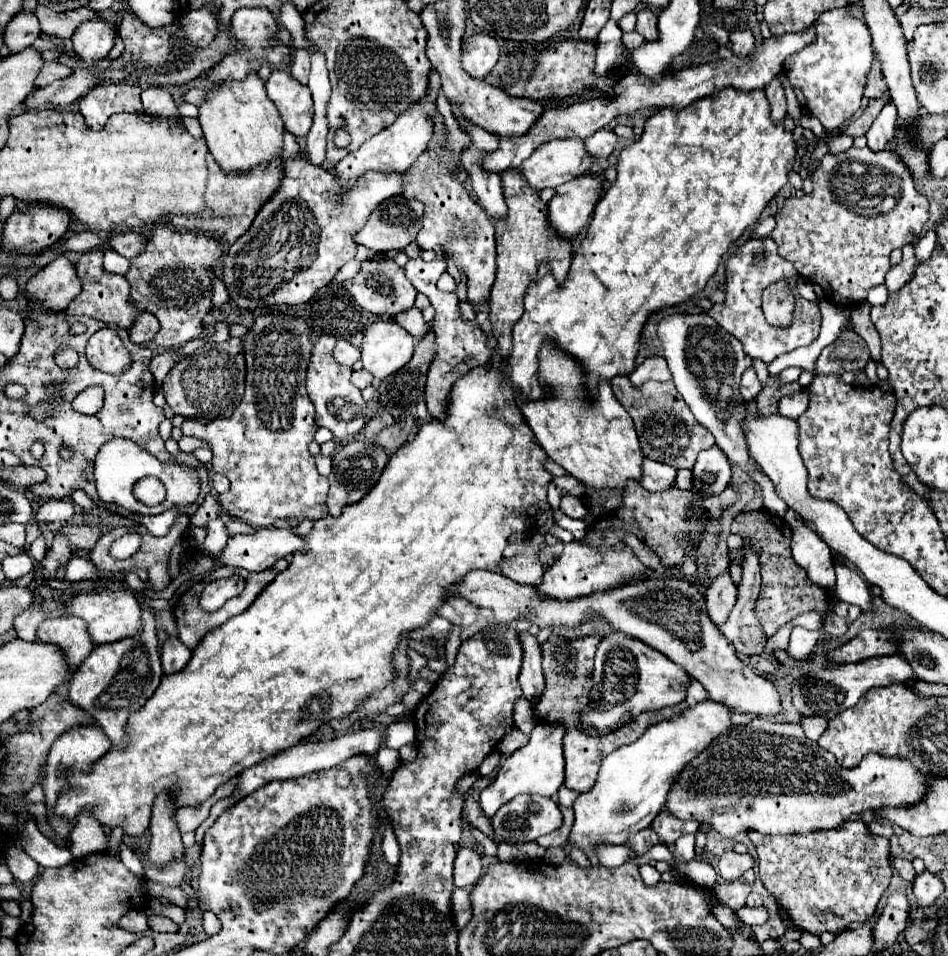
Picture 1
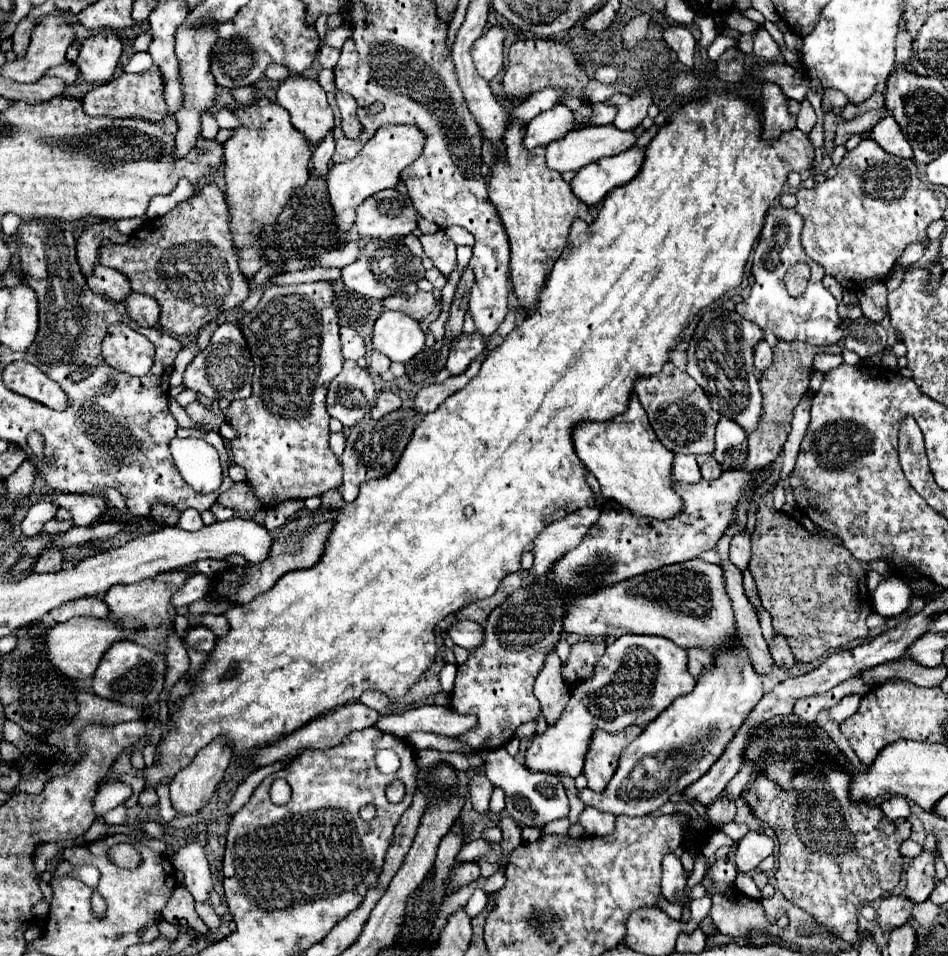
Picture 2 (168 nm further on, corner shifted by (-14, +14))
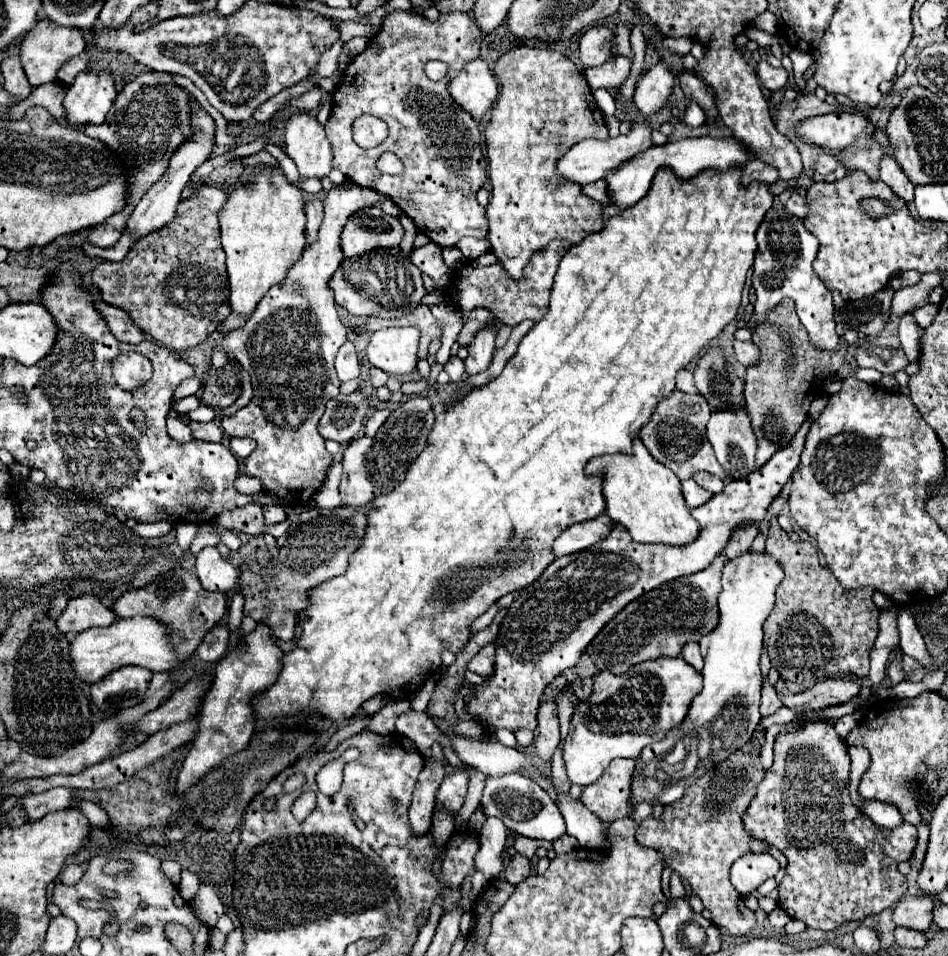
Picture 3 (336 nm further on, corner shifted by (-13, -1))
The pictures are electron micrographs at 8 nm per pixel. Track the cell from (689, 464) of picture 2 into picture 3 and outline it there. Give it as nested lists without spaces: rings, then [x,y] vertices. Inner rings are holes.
[[[693,479],[683,481],[683,497],[685,497],[685,501],[687,501],[687,505],[689,505],[691,509],[695,509],[695,507],[707,503],[707,501],[711,499],[711,495],[713,495],[711,491],[699,487]]]

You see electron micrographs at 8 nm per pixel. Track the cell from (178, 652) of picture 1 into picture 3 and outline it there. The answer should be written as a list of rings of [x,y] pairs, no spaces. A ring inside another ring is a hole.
[[[215,625],[201,641],[197,655],[203,661],[219,661],[229,647],[229,635],[231,635],[231,631],[227,625]]]

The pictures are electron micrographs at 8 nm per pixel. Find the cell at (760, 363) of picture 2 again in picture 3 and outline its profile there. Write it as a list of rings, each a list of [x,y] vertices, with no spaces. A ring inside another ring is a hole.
[[[735,341],[735,357],[739,363],[749,367],[759,361],[759,347],[753,341]]]

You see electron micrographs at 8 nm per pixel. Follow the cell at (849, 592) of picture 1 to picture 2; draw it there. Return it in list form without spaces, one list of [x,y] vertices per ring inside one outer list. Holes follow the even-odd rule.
[[[898,576],[886,578],[874,590],[874,596],[872,596],[874,598],[874,610],[878,614],[882,614],[884,618],[898,616],[908,608],[910,596],[912,596],[912,592],[902,582],[902,578],[898,578]]]

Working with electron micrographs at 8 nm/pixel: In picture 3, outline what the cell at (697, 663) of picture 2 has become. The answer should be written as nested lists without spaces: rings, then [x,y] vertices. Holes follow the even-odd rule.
[[[687,643],[687,647],[683,647],[683,651],[681,651],[681,657],[689,665],[693,665],[697,671],[703,669],[703,657],[699,653],[699,643]]]

